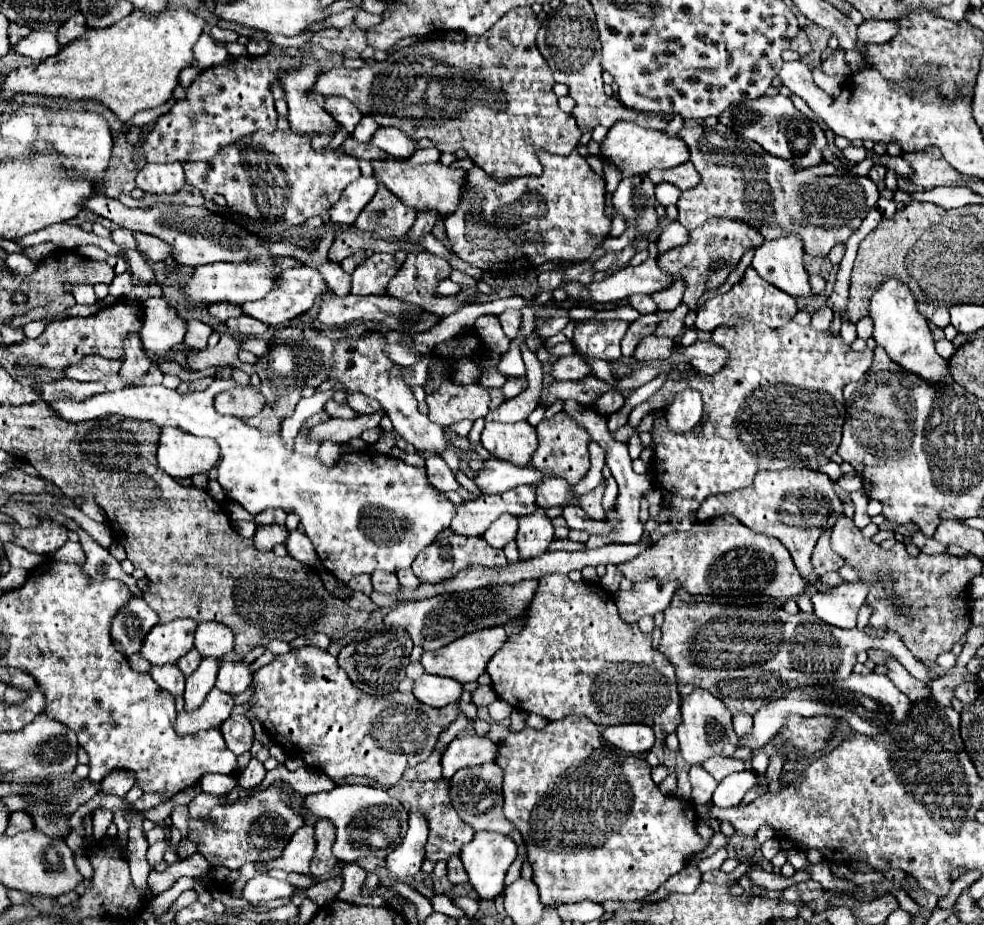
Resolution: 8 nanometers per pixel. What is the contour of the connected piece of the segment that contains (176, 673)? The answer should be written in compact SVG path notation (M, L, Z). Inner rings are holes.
M152 665L150 667L152 679L172 695L178 695L184 691L184 675L176 665Z

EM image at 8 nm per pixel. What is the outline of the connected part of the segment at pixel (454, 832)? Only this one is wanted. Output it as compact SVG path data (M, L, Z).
M442 779L438 783L426 781L426 783L408 783L408 781L400 781L394 787L388 789L388 793L398 799L406 811L422 811L428 819L428 827L430 827L430 835L428 835L428 843L426 843L426 859L430 861L448 861L450 855L460 853L462 845L466 845L468 841L472 841L474 837L474 829L470 825L466 825L458 813L454 811L450 797L448 797L448 781Z

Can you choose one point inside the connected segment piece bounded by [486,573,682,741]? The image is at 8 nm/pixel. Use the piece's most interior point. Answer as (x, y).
(574, 654)

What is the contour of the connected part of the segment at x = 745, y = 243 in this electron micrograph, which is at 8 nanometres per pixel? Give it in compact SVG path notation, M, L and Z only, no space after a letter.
M710 217L704 225L700 225L696 231L690 233L690 241L686 245L674 247L658 257L658 265L662 271L668 271L674 275L674 279L684 279L686 281L686 291L684 291L684 303L694 309L698 299L704 293L704 283L712 269L708 269L710 261L722 257L726 265L736 265L746 249L756 249L762 245L764 239L760 237L760 231L752 229L746 221L728 221L726 217Z

